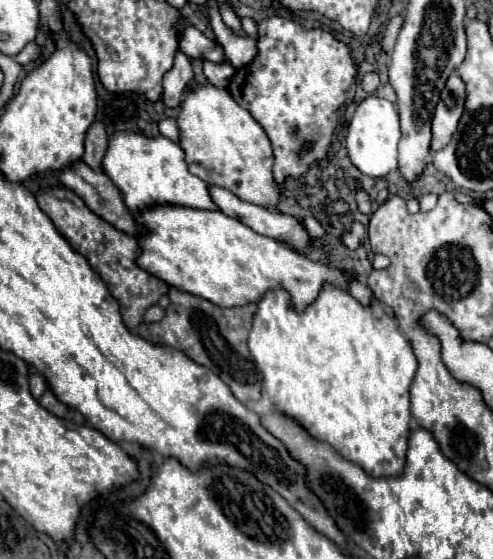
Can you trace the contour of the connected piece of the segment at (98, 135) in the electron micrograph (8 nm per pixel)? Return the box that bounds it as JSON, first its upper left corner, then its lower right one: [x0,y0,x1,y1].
[83,122,107,172]

